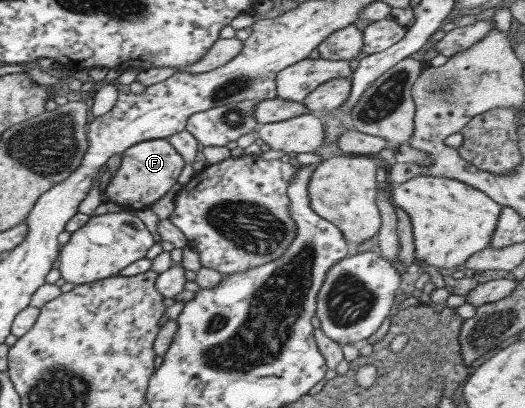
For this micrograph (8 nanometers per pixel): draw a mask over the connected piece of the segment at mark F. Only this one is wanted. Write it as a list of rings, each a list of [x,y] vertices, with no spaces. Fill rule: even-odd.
[[[165,139],[135,143],[121,153],[120,163],[104,189],[106,201],[134,211],[149,208],[177,182],[182,166],[182,157]]]

